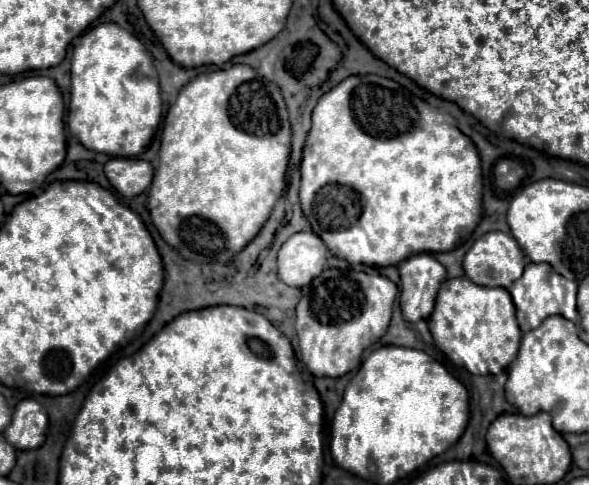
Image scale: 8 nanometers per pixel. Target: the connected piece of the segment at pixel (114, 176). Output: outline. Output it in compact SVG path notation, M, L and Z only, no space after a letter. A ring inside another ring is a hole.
M112 158L104 166L110 184L126 198L142 194L152 182L152 164L140 158Z

